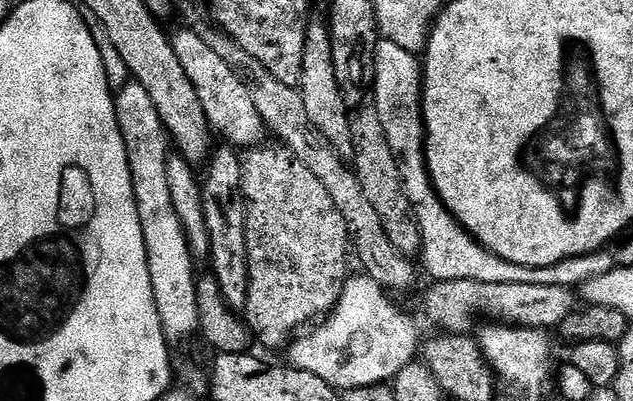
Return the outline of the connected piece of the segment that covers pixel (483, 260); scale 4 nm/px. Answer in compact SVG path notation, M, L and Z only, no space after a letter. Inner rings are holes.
M385 37L379 38L374 50L374 77L372 80L372 106L378 111L380 123L384 127L384 134L395 155L396 165L399 167L400 177L403 181L404 193L407 194L411 208L414 210L415 221L418 222L419 233L422 235L422 267L434 281L456 281L457 279L471 279L481 283L499 283L512 285L513 283L527 283L528 285L548 285L549 287L568 287L586 283L604 274L606 270L613 270L616 260L609 255L606 249L594 251L578 258L566 259L552 267L530 268L509 263L492 254L484 248L454 219L448 208L438 198L437 192L431 183L429 169L426 168L426 151L424 148L424 128L422 125L422 65L419 56L408 49L400 49L396 41Z

